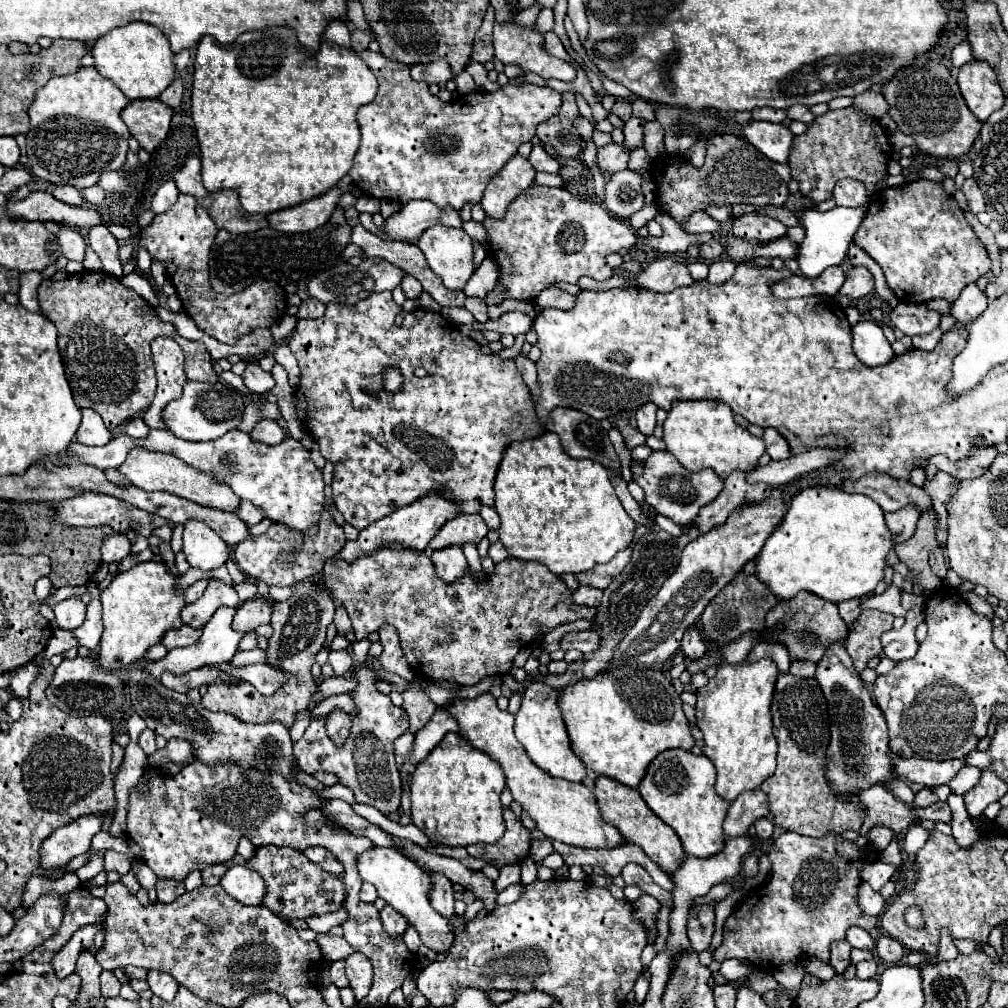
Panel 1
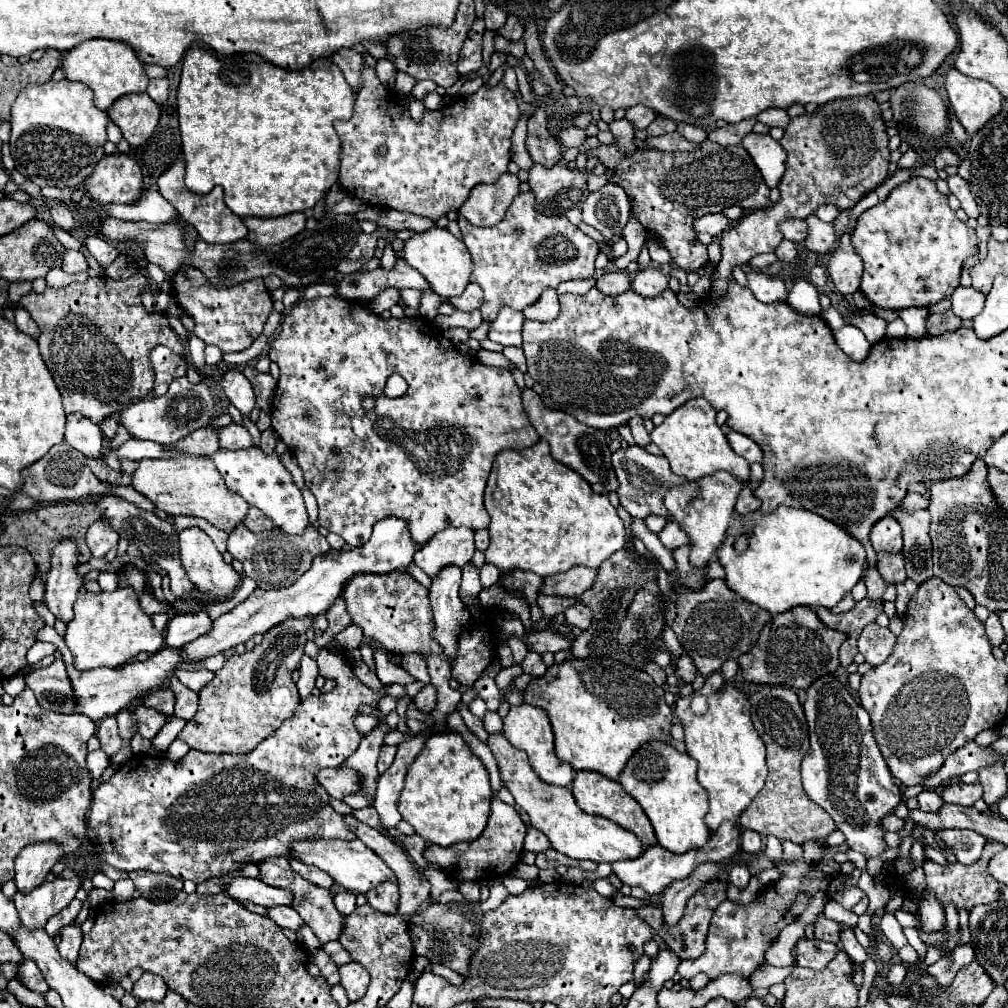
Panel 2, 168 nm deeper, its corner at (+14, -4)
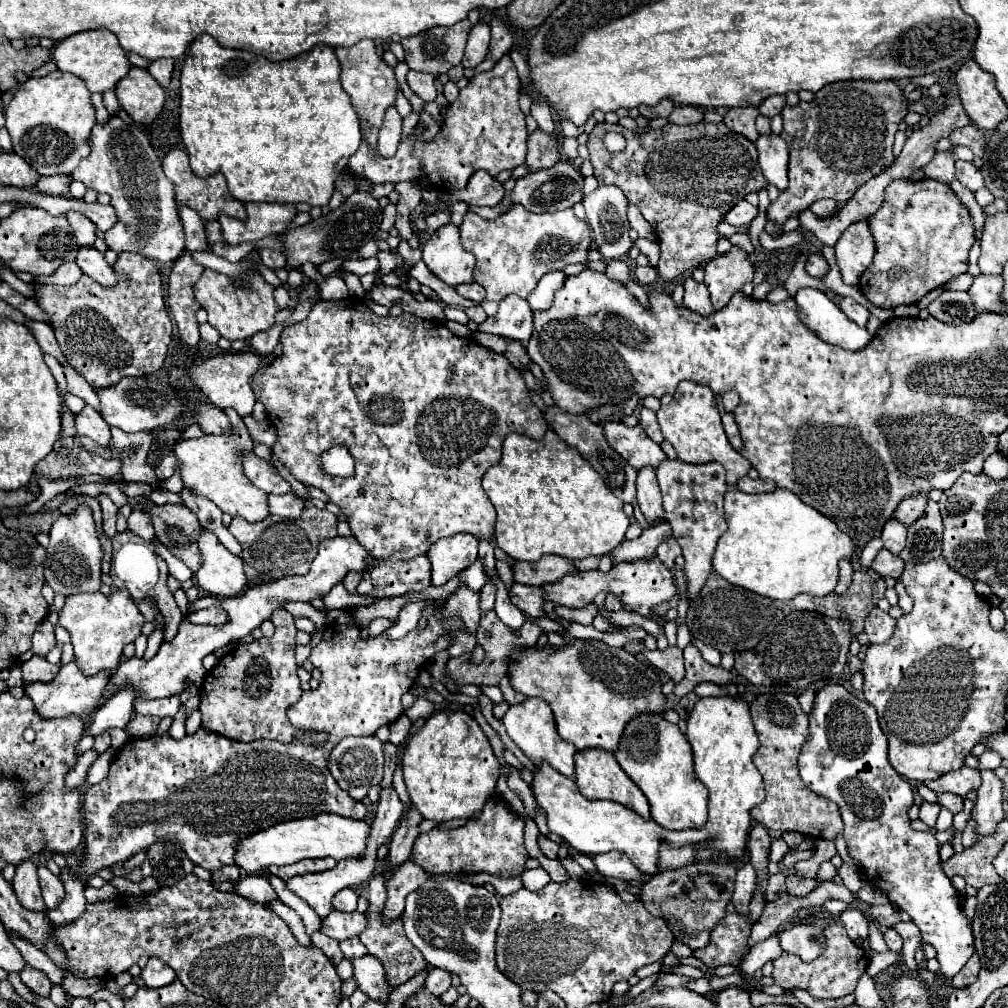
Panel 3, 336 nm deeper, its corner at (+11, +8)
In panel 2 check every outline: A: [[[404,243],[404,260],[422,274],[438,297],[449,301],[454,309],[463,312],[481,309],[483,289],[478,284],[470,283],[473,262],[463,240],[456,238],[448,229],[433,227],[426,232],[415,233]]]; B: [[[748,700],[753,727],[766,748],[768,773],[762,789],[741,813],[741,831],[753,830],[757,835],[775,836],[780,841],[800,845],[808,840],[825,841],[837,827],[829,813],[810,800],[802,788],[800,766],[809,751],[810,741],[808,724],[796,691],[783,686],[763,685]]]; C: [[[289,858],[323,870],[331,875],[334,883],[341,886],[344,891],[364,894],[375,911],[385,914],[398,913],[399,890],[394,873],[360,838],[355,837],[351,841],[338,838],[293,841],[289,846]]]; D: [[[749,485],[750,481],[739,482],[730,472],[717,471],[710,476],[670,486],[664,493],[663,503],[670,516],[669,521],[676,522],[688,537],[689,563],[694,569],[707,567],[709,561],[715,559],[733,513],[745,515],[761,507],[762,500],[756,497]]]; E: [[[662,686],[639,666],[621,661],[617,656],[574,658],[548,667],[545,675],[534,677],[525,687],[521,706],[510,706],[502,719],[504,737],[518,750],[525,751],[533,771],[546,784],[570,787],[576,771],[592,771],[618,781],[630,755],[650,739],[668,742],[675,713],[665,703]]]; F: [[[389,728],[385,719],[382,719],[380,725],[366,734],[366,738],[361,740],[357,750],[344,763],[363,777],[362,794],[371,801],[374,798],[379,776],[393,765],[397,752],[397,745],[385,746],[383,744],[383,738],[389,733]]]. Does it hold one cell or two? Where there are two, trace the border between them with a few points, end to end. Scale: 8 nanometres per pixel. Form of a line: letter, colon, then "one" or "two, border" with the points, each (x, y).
A: two, border (470, 283), (461, 293), (447, 300)
B: one
C: two, border (395, 881), (381, 881), (370, 888), (365, 894)
D: two, border (748, 487), (743, 486), (736, 493), (735, 512)
E: two, border (523, 703), (540, 707), (546, 713), (553, 733), (555, 754), (566, 761), (575, 771)
F: two, border (384, 745), (379, 750), (375, 764), (379, 775)

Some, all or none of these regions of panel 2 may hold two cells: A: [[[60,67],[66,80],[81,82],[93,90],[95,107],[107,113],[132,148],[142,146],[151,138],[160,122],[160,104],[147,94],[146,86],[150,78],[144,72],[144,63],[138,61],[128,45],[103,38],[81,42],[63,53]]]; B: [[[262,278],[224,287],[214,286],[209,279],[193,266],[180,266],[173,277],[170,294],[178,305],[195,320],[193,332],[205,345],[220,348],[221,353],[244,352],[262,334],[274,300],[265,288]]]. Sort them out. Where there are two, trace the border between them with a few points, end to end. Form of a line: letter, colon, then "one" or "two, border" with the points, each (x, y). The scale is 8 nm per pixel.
A: two, border (145, 91), (121, 95), (106, 111)
B: one

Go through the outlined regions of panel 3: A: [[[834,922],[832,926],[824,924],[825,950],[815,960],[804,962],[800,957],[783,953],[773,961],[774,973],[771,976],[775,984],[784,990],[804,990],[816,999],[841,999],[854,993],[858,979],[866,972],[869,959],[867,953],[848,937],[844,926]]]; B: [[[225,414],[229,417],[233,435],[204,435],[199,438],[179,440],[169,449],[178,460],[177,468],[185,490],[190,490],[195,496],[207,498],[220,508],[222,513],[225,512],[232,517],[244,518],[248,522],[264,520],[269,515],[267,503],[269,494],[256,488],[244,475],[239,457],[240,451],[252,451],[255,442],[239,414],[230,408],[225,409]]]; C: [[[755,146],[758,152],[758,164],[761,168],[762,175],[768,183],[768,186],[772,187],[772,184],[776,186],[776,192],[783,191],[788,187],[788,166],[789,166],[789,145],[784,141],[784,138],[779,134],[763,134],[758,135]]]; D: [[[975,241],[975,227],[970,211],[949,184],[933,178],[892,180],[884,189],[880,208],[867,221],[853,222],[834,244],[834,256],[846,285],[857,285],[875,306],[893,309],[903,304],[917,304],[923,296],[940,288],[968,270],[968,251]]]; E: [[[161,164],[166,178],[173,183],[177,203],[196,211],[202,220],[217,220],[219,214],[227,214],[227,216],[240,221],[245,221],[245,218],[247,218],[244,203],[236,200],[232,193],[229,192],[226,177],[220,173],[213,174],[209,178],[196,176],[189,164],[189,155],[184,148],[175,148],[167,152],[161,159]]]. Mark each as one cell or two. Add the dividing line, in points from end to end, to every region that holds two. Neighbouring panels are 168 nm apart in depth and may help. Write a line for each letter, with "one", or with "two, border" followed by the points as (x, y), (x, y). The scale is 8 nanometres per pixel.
A: one
B: one
C: one
D: two, border (867, 221), (866, 223), (874, 243), (874, 253), (871, 261), (859, 277), (857, 285)
E: one

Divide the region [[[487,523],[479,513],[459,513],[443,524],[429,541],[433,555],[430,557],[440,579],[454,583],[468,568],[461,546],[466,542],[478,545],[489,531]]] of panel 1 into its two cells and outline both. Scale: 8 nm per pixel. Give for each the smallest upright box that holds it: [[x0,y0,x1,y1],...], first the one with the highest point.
[[428,513,489,550],[430,546,468,583]]

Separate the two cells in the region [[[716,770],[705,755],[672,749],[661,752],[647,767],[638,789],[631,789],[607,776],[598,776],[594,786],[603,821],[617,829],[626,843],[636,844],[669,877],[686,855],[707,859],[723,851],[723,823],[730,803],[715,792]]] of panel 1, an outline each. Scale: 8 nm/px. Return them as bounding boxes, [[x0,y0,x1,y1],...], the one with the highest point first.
[[638,749,730,859],[593,776,686,877]]

